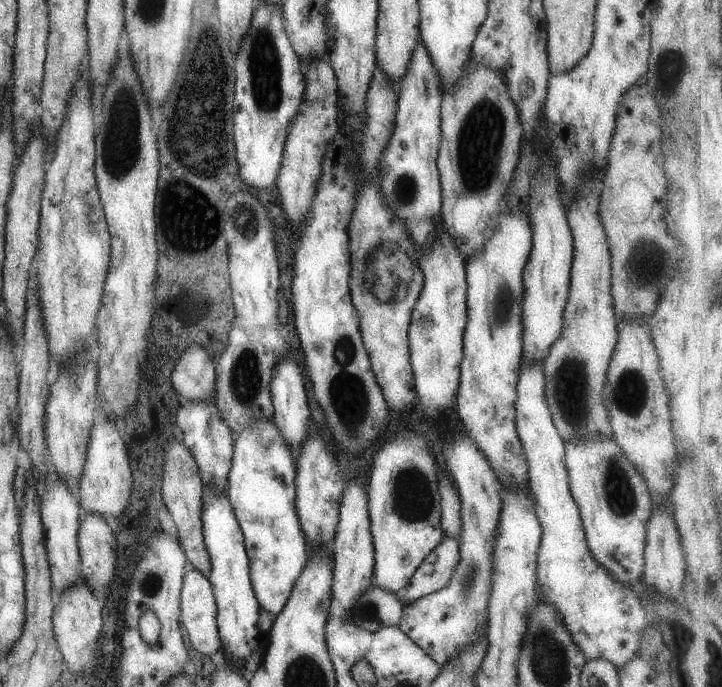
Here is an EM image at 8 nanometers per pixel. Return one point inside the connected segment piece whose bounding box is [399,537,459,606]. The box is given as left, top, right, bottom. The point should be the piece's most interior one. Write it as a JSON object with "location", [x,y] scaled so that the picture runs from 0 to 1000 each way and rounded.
{"location":[600,833]}

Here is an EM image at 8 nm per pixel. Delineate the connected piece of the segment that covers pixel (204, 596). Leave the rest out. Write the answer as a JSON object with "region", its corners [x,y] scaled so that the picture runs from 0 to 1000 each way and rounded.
{"region":[[[273,828],[252,838],[248,902],[259,918],[265,940],[295,958],[305,940],[299,879],[292,849]]]}

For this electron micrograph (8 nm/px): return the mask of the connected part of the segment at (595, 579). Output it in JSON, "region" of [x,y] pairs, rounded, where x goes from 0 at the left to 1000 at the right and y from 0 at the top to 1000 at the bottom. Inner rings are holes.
{"region":[[[749,525],[726,531],[717,540],[712,595],[715,630],[730,674],[731,713],[740,728],[741,751],[745,754],[749,770],[742,809],[742,853],[748,857],[753,876],[778,897],[778,907],[787,917],[789,930],[813,962],[838,959],[849,965],[853,972],[861,969],[871,959],[884,955],[885,929],[900,902],[877,859],[850,843],[835,824],[830,824],[824,818],[816,803],[802,744],[787,709],[787,693],[781,677],[781,643],[766,617],[755,585]]]}

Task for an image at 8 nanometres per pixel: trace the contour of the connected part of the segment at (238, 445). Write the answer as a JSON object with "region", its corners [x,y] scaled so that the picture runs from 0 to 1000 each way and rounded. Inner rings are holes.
{"region":[[[377,608],[349,610],[328,630],[323,630],[321,668],[313,696],[314,728],[335,774],[343,812],[343,837],[359,882],[375,894],[386,894],[400,870],[409,843],[427,817],[424,789],[409,745],[409,683],[400,651],[381,623]]]}

